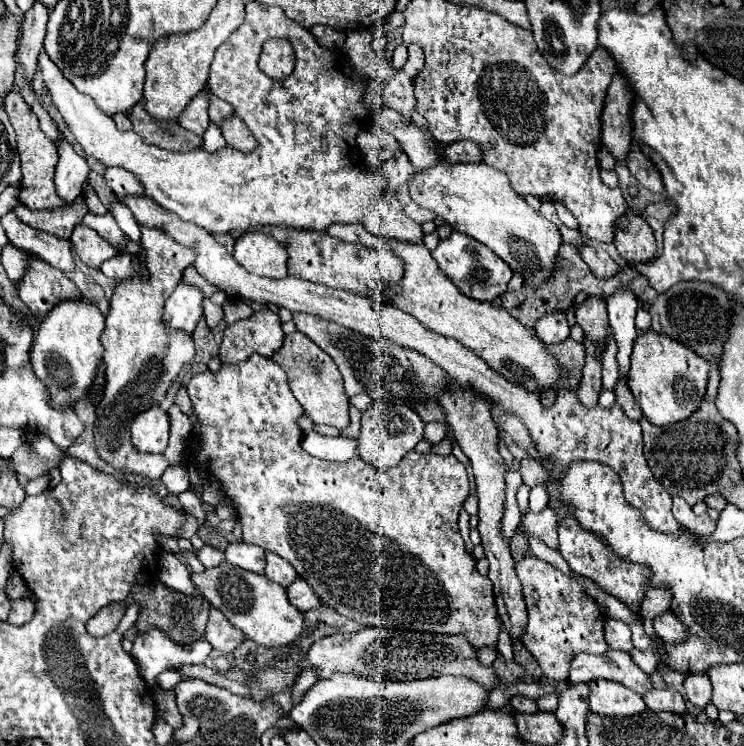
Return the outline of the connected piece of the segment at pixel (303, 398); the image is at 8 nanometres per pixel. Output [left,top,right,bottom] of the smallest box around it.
[271,332,349,428]

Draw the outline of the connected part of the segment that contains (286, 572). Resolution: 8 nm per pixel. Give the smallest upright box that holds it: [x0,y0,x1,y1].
[265,554,297,588]

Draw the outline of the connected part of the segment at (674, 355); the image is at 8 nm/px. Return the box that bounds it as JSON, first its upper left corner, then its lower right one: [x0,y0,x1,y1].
[627,330,709,426]

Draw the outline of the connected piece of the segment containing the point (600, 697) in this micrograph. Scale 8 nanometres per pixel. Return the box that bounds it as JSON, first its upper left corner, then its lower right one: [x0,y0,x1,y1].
[589,680,647,716]

